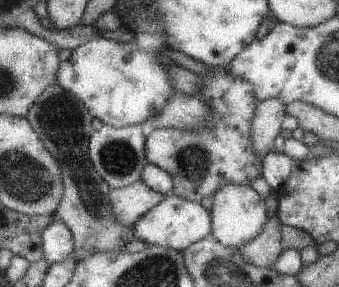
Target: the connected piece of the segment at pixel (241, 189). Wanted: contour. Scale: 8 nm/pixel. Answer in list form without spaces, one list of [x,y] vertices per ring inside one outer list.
[[[229,183],[221,185],[211,196],[211,208],[208,211],[210,216],[210,232],[213,238],[224,247],[237,249],[245,245],[266,224],[267,212],[263,199],[251,189],[249,185],[236,185]]]

